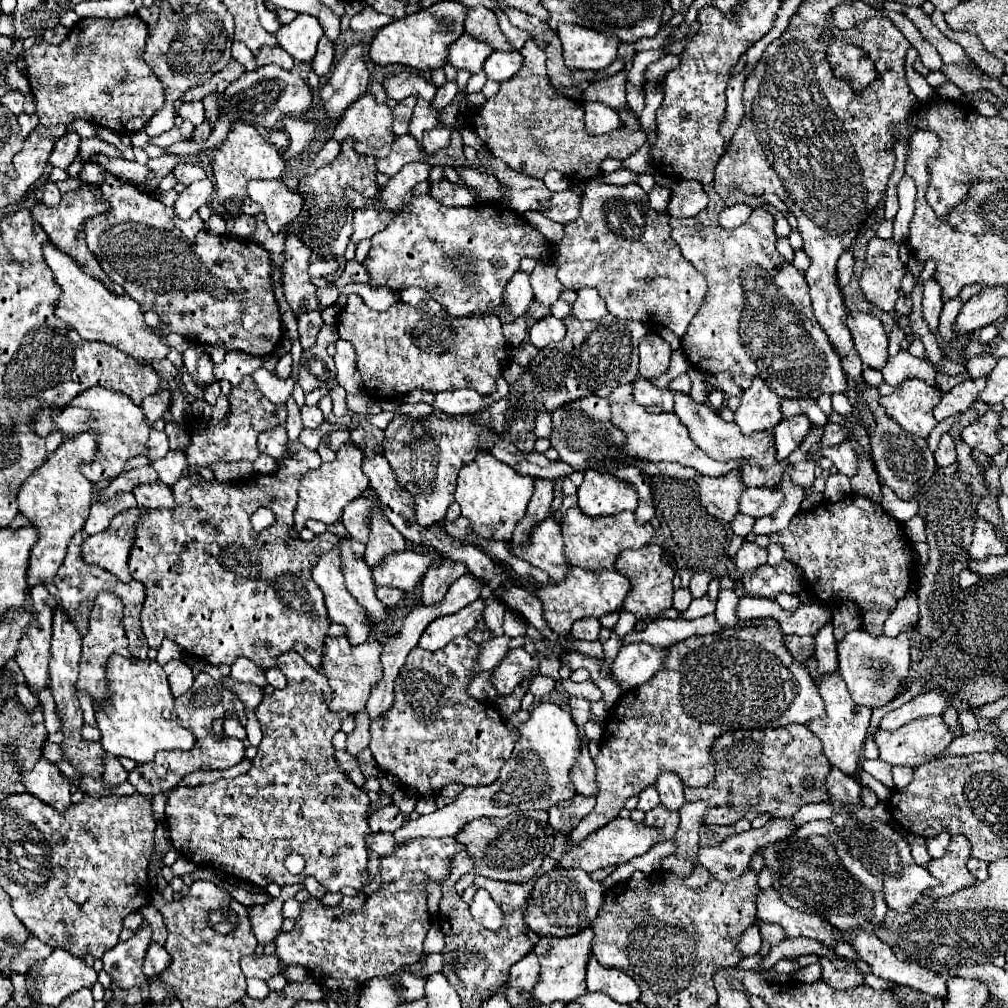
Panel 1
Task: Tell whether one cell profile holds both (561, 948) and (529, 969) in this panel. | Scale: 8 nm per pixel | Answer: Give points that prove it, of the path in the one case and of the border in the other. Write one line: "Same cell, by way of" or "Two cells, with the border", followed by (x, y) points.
Two cells, with the border (532, 952), (538, 957), (540, 963), (539, 980), (536, 980), (536, 985), (535, 987), (533, 987), (532, 992), (533, 999)

